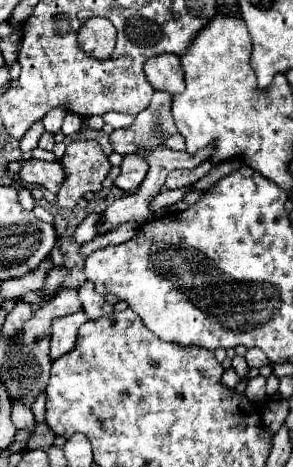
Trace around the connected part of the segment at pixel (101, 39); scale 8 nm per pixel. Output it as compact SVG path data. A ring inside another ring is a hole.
M90 18L78 30L78 46L96 60L108 60L116 46L116 28L106 18Z

